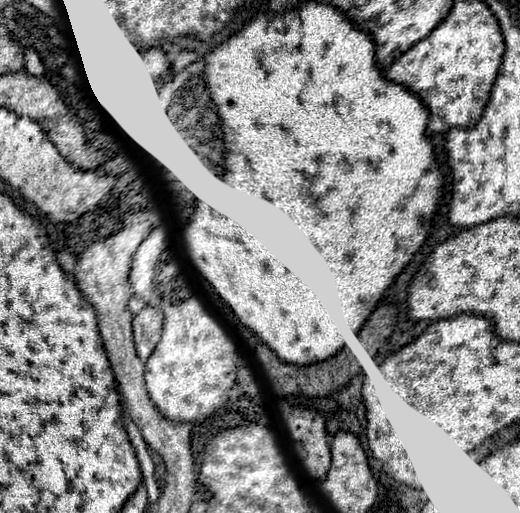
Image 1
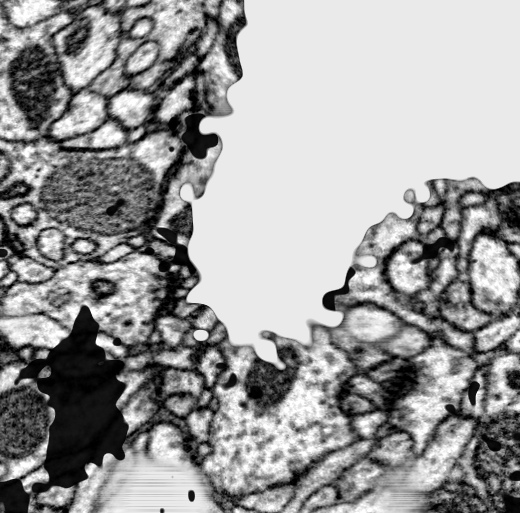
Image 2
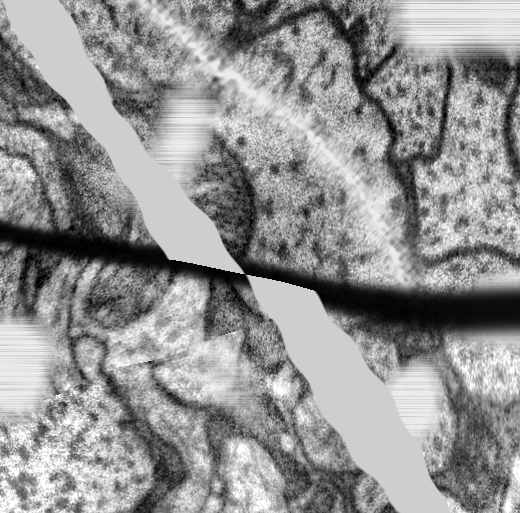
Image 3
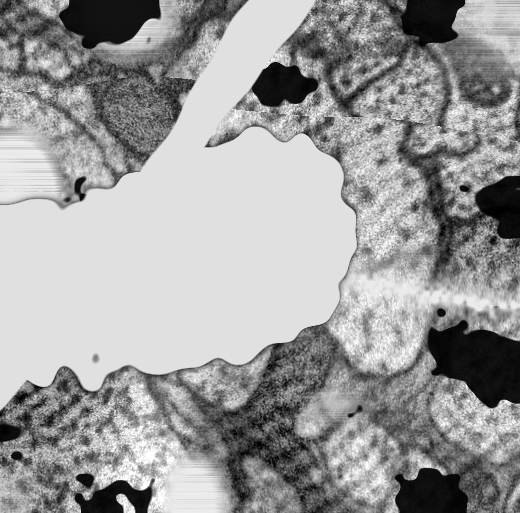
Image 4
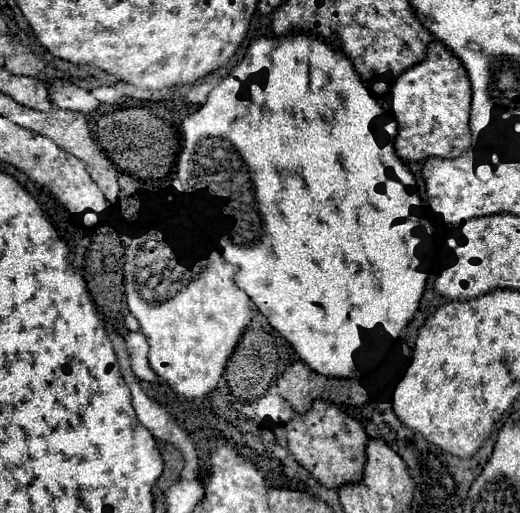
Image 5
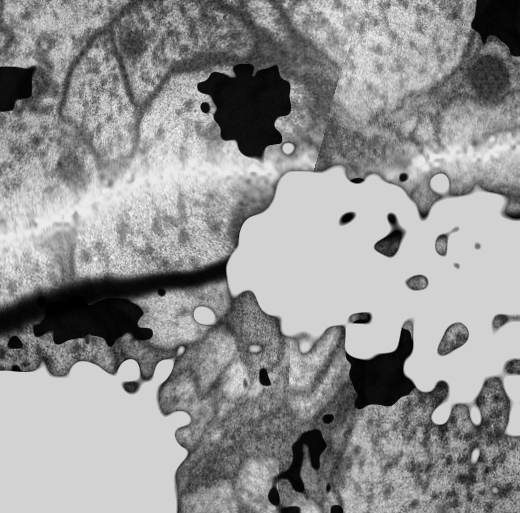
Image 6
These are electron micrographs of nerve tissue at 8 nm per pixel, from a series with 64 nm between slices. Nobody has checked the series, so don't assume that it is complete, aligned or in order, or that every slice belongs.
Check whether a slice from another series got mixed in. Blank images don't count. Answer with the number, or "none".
2

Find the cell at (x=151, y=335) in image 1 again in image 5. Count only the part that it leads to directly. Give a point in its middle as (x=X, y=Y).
(x=138, y=345)

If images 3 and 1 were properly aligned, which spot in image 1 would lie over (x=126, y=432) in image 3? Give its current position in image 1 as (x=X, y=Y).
(x=123, y=432)

